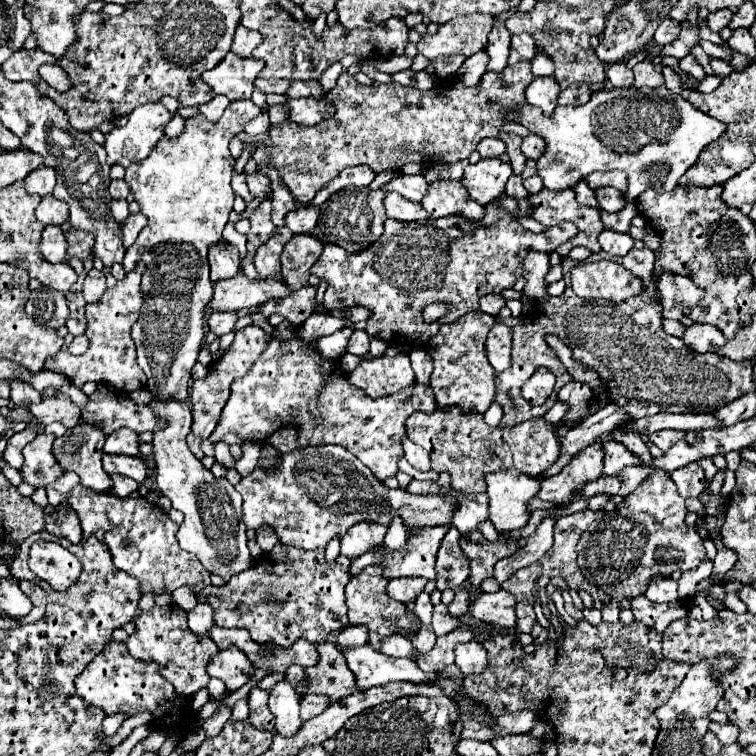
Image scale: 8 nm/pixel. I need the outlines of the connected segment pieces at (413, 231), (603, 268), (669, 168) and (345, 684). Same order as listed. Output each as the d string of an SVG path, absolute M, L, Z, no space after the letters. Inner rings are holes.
M488 204L486 208L498 214L496 224L466 224L460 216L438 218L434 224L432 220L406 224L388 218L380 240L360 254L350 254L336 244L326 244L318 264L310 268L312 274L328 282L324 306L328 310L362 306L372 314L366 322L368 336L396 346L400 342L402 346L424 348L440 324L454 322L462 314L476 310L480 296L500 294L512 288L516 278L522 276L522 260L530 248L554 252L576 232L574 224L562 222L542 234L534 234L524 230L520 222L508 218L496 204ZM438 300L450 304L450 312L438 322L426 324L422 310L426 304Z
M602 260L574 266L572 290L580 298L606 298L610 302L622 302L630 296L642 294L644 282L620 264Z
M666 86L660 88L612 88L596 92L588 104L584 106L558 106L556 114L552 118L544 116L540 108L522 104L514 106L514 112L518 112L516 122L526 126L530 134L538 134L546 142L544 154L538 158L538 176L544 180L544 186L550 190L562 190L562 188L574 188L578 180L584 180L590 172L606 172L606 170L622 170L628 174L628 192L626 200L636 202L636 198L648 190L654 188L656 192L672 192L678 186L680 176L696 164L700 152L714 140L718 140L726 124L706 116L704 112L698 112L690 102L686 102L682 96L672 94Z
M320 642L318 644L320 662L312 668L306 668L310 676L308 688L296 688L298 694L324 694L332 700L340 700L358 688L354 688L354 674L350 672L346 658L338 648L334 648L332 642Z

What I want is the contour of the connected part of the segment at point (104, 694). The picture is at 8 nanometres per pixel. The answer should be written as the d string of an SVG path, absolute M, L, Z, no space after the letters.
M110 642L110 646L100 652L86 670L76 678L76 692L80 692L80 698L86 700L92 706L100 706L106 714L118 714L124 712L126 716L140 714L144 710L150 710L154 714L154 726L160 726L166 730L166 734L180 734L182 738L192 730L190 720L196 716L190 708L192 698L182 698L158 676L156 664L142 664L134 660L124 644Z

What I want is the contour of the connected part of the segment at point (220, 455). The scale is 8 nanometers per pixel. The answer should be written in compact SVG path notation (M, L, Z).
M218 442L218 444L216 444L216 454L214 454L214 458L216 458L216 462L220 462L220 464L226 466L226 468L234 468L234 460L232 460L232 456L230 456L230 446L228 446L228 444Z

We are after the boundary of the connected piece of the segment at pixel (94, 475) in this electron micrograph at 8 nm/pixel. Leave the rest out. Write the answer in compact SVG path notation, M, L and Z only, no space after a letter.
M78 424L54 442L54 456L64 470L80 476L80 482L94 492L112 488L110 476L102 468L102 446L106 436L90 424Z

